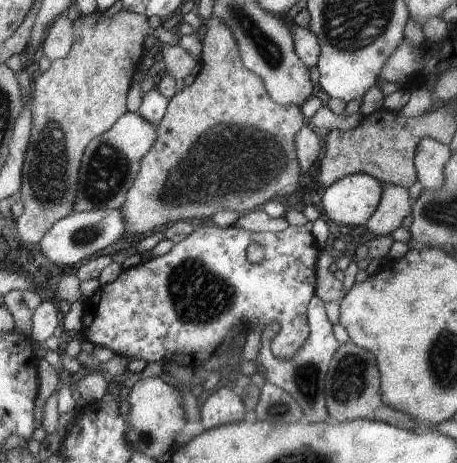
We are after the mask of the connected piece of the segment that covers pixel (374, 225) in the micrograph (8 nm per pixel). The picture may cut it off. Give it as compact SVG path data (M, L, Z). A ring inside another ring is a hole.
M383 185L379 203L364 225L373 235L386 236L401 226L403 217L410 213L411 204L408 188Z

